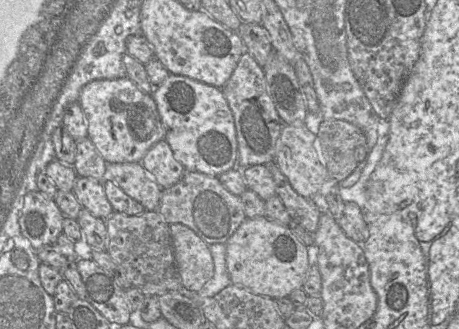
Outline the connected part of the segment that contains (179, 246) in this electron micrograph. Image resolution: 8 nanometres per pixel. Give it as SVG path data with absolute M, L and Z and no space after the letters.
M170 224L177 270L183 287L199 291L214 275L214 261L210 244L188 226Z

